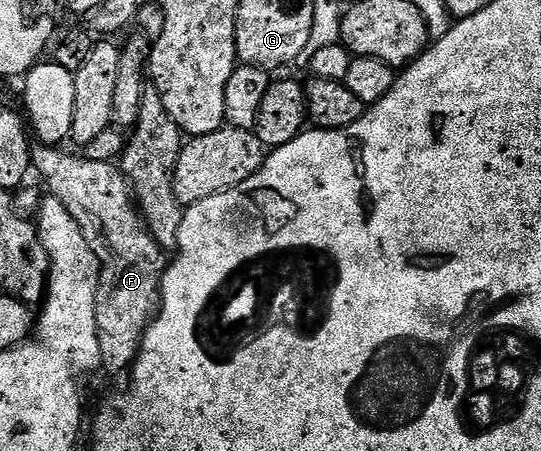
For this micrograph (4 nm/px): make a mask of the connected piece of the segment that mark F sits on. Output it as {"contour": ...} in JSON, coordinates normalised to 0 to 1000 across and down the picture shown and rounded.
{"contour":[[[74,317],[63,319],[57,330],[57,366],[76,390],[85,410],[89,435],[109,441],[124,468],[131,468],[131,486],[146,494],[153,512],[153,530],[168,548],[168,557],[187,583],[187,619],[190,654],[179,663],[179,741],[187,772],[187,807],[192,825],[224,827],[240,816],[261,780],[261,756],[268,749],[268,734],[288,705],[298,674],[298,616],[309,594],[301,554],[287,528],[268,503],[246,421],[229,384],[214,364],[200,357],[172,357],[166,348],[144,344],[133,348],[128,339],[111,339],[105,326],[92,326]]]}

